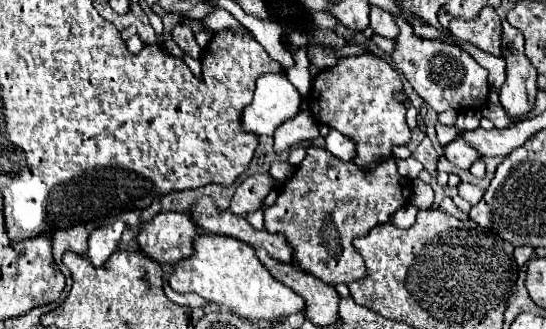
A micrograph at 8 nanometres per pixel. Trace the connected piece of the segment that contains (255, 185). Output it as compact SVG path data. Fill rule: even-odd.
M255 174L243 180L231 200L231 212L239 216L247 216L249 212L261 210L265 196L271 192L271 174Z

